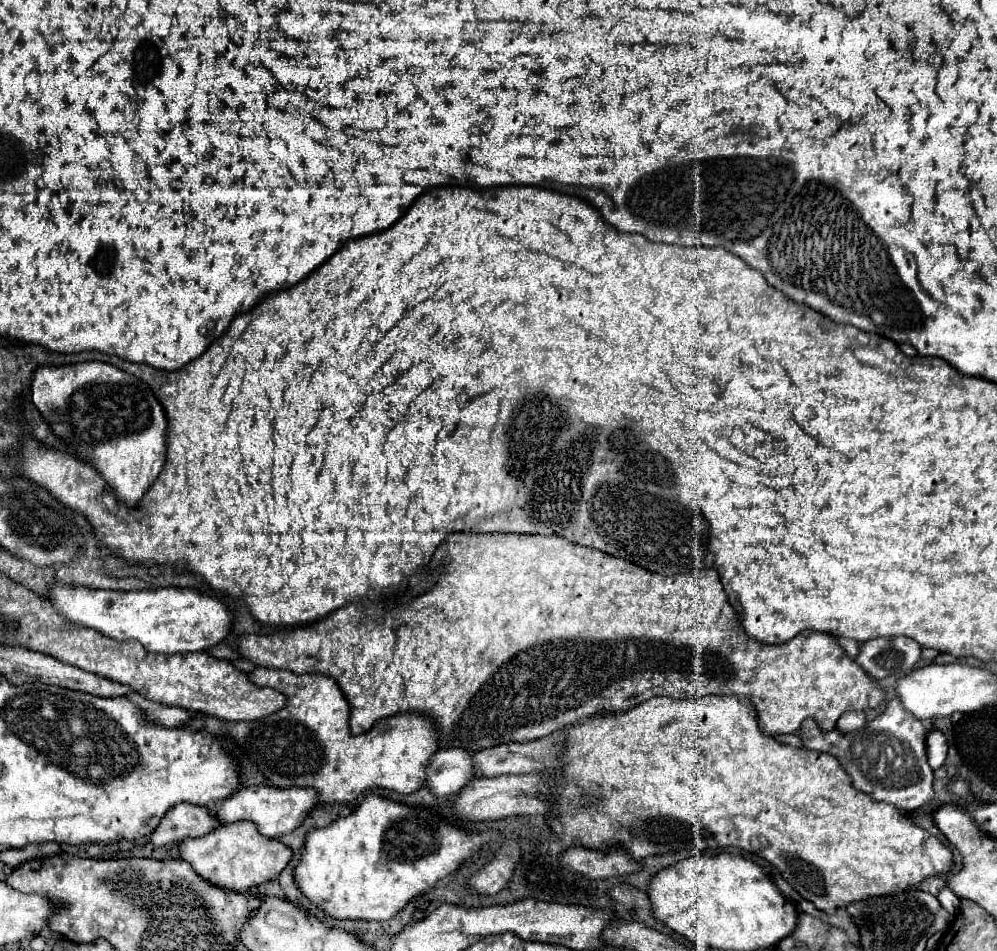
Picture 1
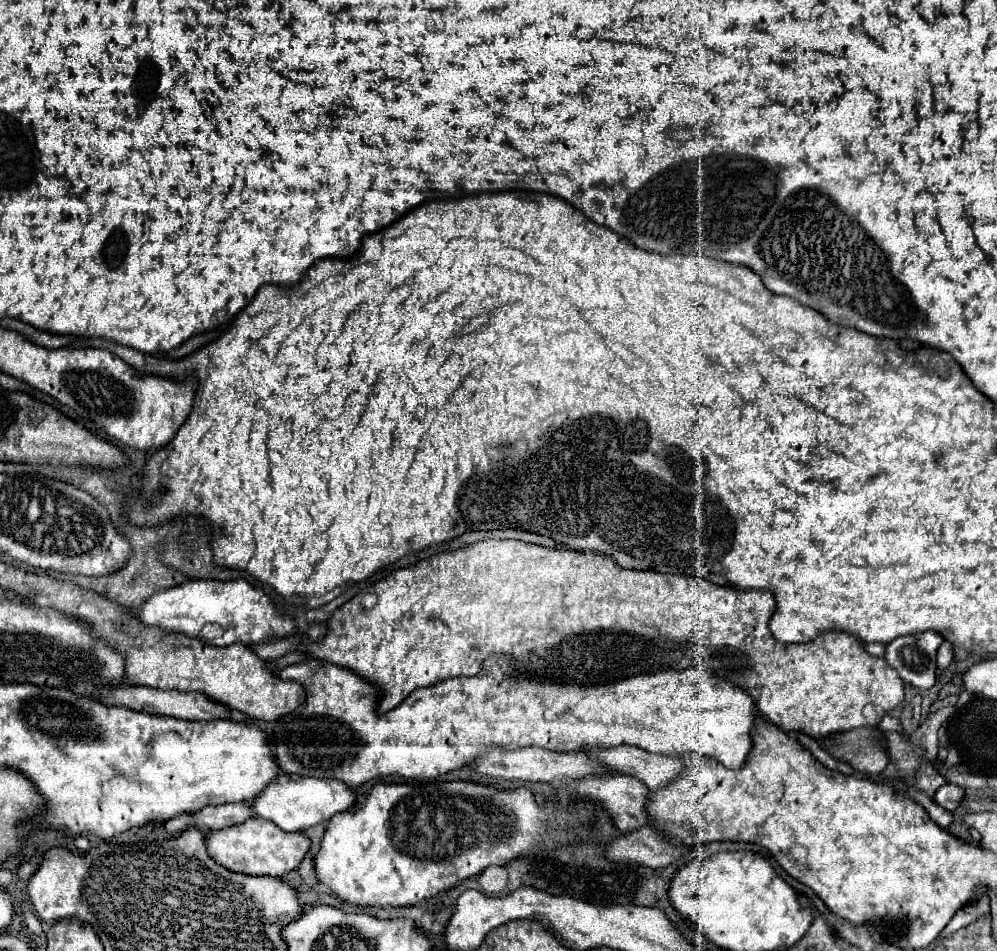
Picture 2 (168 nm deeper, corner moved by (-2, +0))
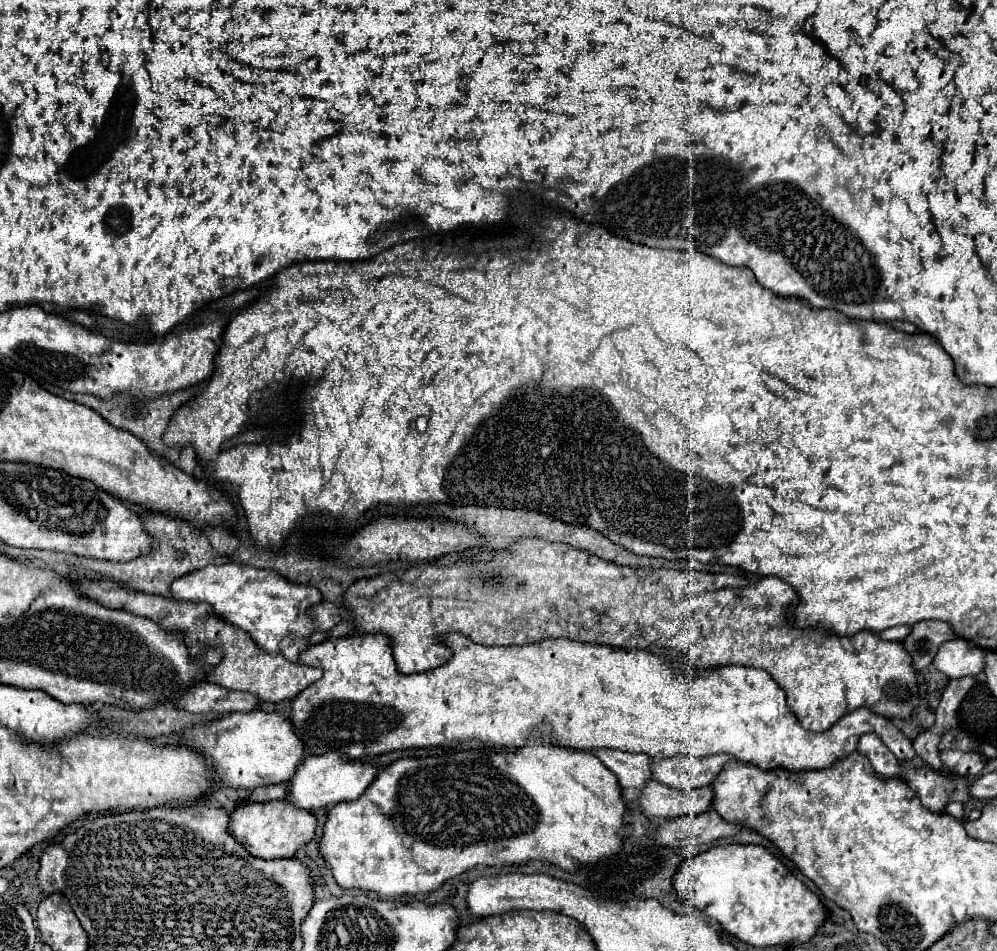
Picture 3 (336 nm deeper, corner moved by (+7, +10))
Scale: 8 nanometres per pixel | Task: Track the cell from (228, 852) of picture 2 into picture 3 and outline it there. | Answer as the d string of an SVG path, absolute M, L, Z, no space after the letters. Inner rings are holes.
M269 801L269 803L243 803L231 813L231 831L235 839L247 847L255 857L263 859L287 859L295 857L299 847L307 845L315 837L317 819L311 811L303 811L289 801Z

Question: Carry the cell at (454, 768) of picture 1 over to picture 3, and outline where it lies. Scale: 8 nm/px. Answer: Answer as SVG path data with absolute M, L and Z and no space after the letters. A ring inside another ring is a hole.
M599 749L597 757L611 769L611 773L617 775L621 787L633 787L643 789L647 781L653 779L651 773L651 757L649 755L635 755L627 751L615 751L615 749Z

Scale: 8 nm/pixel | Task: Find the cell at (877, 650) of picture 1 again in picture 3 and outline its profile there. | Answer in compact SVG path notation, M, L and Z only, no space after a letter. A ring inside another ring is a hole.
M923 621L913 625L909 637L903 639L903 645L913 657L913 665L921 671L925 669L937 655L939 647L951 639L957 639L953 627L945 621Z

